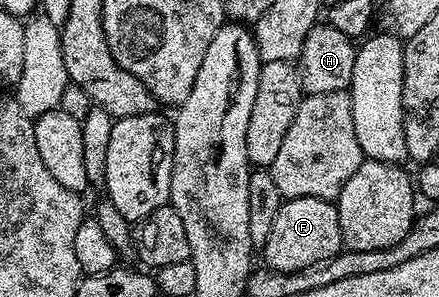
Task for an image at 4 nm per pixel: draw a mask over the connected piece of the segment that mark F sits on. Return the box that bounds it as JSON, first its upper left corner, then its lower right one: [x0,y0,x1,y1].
[263,197,343,273]

